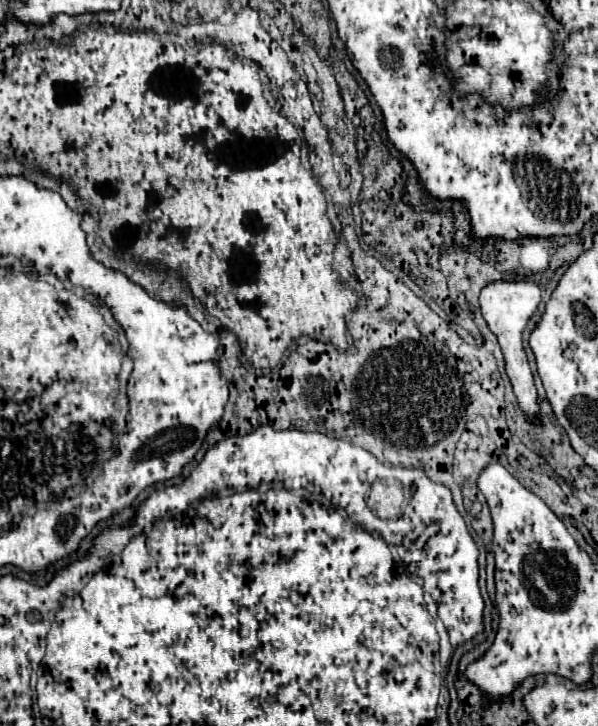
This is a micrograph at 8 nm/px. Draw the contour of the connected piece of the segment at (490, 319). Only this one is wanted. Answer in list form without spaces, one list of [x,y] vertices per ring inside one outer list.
[[[495,281],[495,283],[489,283],[487,287],[483,287],[479,301],[481,301],[481,311],[483,311],[483,317],[489,325],[489,329],[499,339],[499,345],[501,345],[501,351],[503,351],[503,357],[507,363],[507,375],[511,379],[519,407],[521,407],[521,411],[525,411],[525,415],[529,415],[529,419],[537,419],[537,415],[539,415],[537,389],[533,383],[533,373],[531,373],[531,367],[529,367],[529,361],[527,361],[527,355],[523,349],[523,337],[521,335],[523,335],[529,319],[533,317],[533,313],[539,307],[541,291],[531,281],[511,281],[511,283]]]

